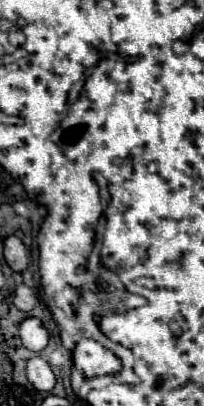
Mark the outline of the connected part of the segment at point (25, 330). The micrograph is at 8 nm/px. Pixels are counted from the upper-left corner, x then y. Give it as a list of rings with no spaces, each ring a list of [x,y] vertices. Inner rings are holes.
[[[27,317],[23,323],[21,323],[21,329],[19,329],[19,337],[23,341],[23,345],[31,351],[43,351],[47,341],[49,341],[49,333],[47,329],[43,327],[43,323],[35,317]]]

